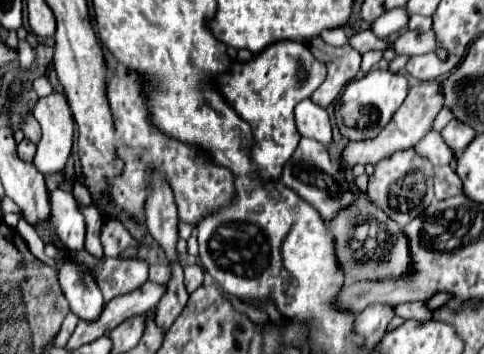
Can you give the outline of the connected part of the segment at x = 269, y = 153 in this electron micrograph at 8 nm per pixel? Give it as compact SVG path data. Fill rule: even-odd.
M282 40L282 44L270 44L266 52L260 52L248 62L234 60L230 72L218 76L218 88L222 88L222 96L226 96L234 112L238 112L238 116L246 120L252 128L254 146L250 150L250 160L256 168L256 176L262 182L280 180L282 168L300 140L300 132L294 124L294 108L304 98L310 98L312 92L324 82L324 78L326 78L326 66L312 56L306 44L294 40L288 42ZM298 64L302 64L308 72L308 80L302 84L296 80Z

